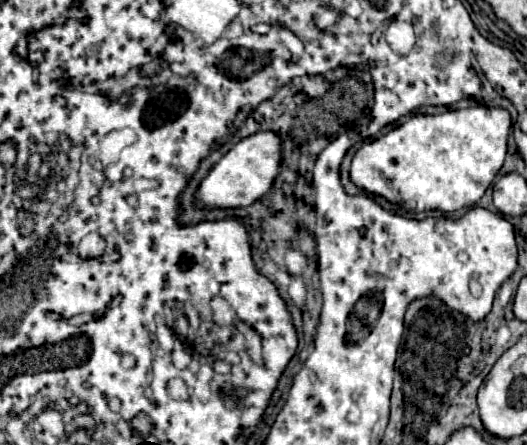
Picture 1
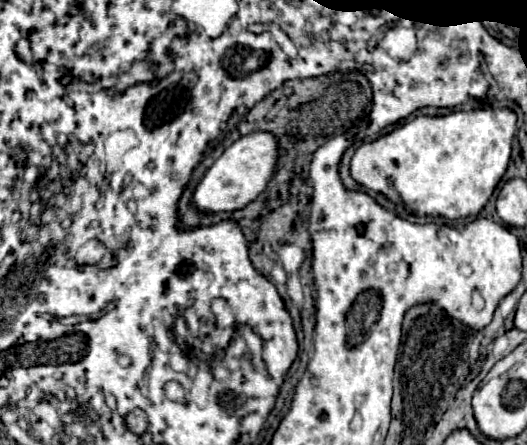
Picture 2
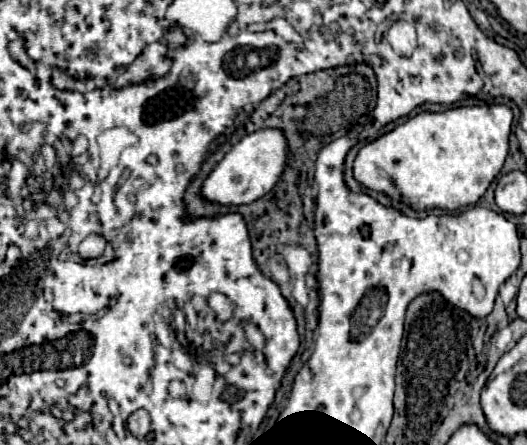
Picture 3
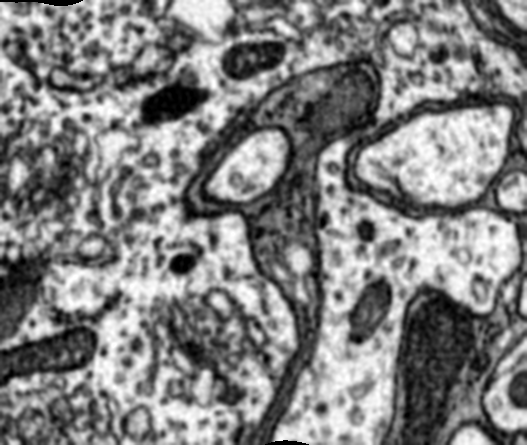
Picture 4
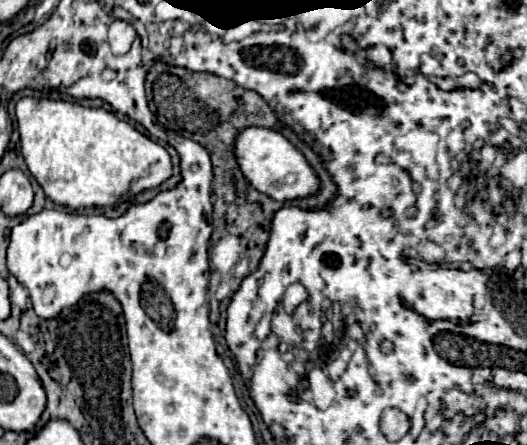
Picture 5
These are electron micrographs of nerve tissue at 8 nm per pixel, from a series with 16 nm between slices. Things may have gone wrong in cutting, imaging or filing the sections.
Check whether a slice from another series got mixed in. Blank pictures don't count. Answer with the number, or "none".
none

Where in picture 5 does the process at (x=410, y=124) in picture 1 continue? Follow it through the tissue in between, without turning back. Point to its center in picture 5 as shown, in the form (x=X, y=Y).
(x=86, y=158)

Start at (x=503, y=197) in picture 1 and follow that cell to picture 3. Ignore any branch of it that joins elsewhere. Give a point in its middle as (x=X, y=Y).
(x=515, y=195)

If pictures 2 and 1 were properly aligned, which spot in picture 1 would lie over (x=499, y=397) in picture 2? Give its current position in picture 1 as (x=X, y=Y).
(x=506, y=394)

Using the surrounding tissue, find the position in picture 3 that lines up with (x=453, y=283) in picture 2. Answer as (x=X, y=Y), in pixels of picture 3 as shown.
(x=452, y=271)

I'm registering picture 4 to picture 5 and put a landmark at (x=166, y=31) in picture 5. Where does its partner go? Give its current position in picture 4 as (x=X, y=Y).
(x=357, y=27)

